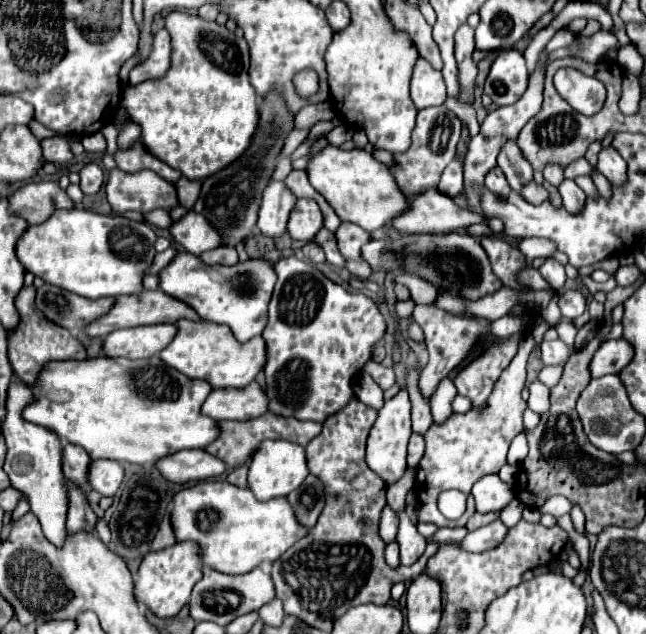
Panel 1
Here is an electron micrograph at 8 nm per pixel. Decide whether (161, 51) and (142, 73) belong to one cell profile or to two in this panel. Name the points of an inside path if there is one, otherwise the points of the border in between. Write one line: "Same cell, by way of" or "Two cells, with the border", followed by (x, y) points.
Same cell, by way of (161, 65)

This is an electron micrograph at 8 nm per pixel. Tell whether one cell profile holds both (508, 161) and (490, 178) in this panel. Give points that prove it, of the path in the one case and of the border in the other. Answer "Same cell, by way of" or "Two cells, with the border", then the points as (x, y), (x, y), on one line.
Two cells, with the border (497, 166), (501, 168), (501, 171), (503, 171), (504, 176), (507, 178), (507, 183), (509, 184), (509, 187), (512, 190)

